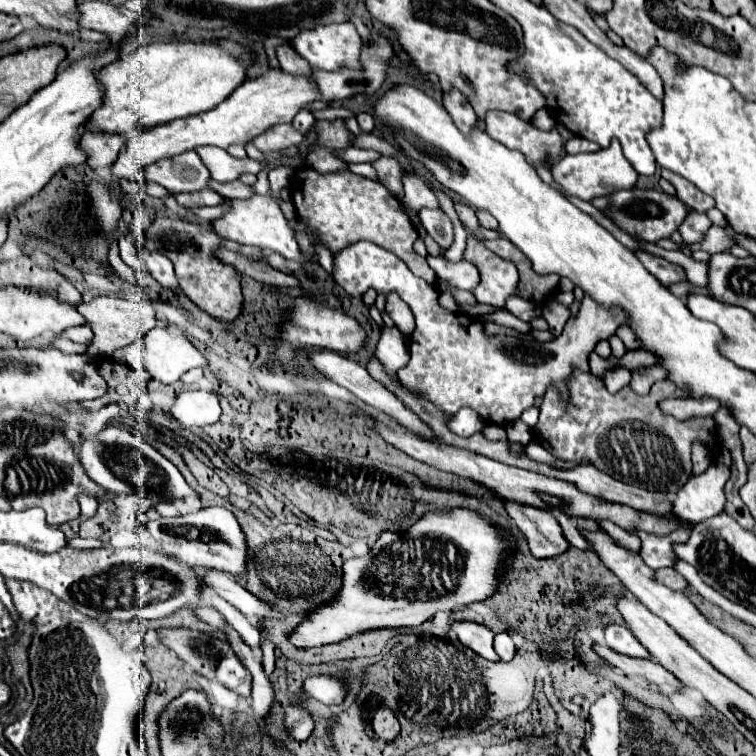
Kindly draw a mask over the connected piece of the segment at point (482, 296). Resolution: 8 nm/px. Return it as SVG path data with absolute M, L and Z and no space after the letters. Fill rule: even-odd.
M467 237L467 247L463 253L465 261L479 269L481 281L471 291L477 303L503 309L507 297L515 297L519 289L519 273L511 261L505 261L491 253L477 237Z

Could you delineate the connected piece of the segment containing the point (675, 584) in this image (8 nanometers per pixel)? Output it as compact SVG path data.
M659 569L657 571L657 579L663 585L667 585L669 589L673 589L673 591L681 591L681 589L687 587L687 581L675 569Z

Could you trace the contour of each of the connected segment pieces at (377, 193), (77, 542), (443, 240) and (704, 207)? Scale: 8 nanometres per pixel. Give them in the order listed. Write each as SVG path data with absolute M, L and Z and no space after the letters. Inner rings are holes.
M307 167L301 169L297 175L305 175L305 179L297 179L299 187L297 197L293 197L293 203L297 209L297 219L307 229L295 229L295 239L303 245L307 261L317 261L317 253L313 247L317 241L325 245L331 253L335 253L335 249L343 249L343 245L353 245L355 241L365 239L395 253L415 275L419 275L435 291L439 291L435 271L427 265L425 257L415 255L413 251L413 243L419 237L417 229L413 227L411 219L401 211L401 203L391 197L391 193L381 183L355 175L347 169L341 169L339 173L321 175L315 169ZM313 233L317 235L317 239L313 237Z
M80 537L68 539L68 547L78 548L78 549L94 549L105 547L105 543L99 539L81 539Z
M421 209L419 211L421 225L425 231L443 247L449 249L453 243L453 223L451 219L443 213L443 209Z
M663 169L661 175L663 175L663 179L667 179L669 183L675 185L677 197L681 195L681 201L683 201L687 207L697 209L699 212L707 212L709 209L715 207L715 201L713 201L710 196L701 193L693 183L689 183L689 181L683 179L681 175L677 175L677 173L673 173L673 171L667 171L667 169Z

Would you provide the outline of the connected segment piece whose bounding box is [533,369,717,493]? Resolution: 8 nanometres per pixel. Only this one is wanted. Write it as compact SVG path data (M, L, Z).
M575 369L567 387L571 389L567 407L563 407L555 389L547 389L539 423L533 429L533 437L559 459L587 459L601 473L607 473L617 481L643 485L645 489L663 493L677 493L691 477L691 443L701 439L707 445L717 445L713 417L689 417L677 421L659 409L659 403L665 399L661 393L685 391L671 381L655 383L647 395L637 395L631 385L625 385L619 393L611 395L599 377Z

